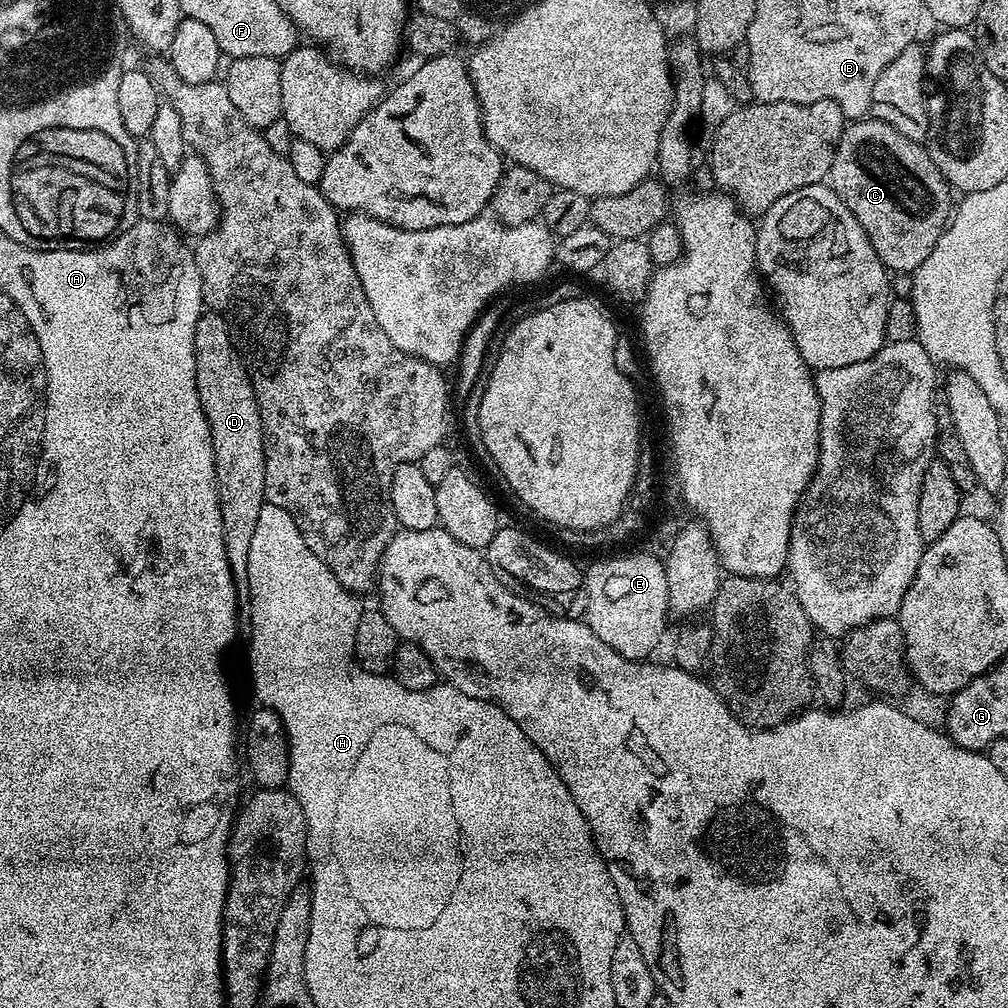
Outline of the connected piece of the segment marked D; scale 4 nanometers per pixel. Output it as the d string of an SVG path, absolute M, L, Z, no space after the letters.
M208 310L198 318L198 326L194 330L194 350L196 389L210 426L210 447L214 450L216 493L222 510L222 542L226 542L226 562L232 571L232 585L236 587L236 603L244 606L250 598L250 542L254 538L254 525L258 522L258 510L262 510L266 503L264 427L252 379L248 377L248 367L240 357L226 322L218 313Z

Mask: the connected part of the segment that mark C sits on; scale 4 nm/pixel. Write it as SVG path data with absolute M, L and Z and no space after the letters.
M875 118L857 120L845 127L834 154L830 187L846 210L854 214L866 238L870 238L874 254L892 274L911 274L926 262L954 208L950 185L934 166L927 147L919 140L906 138L894 124Z

